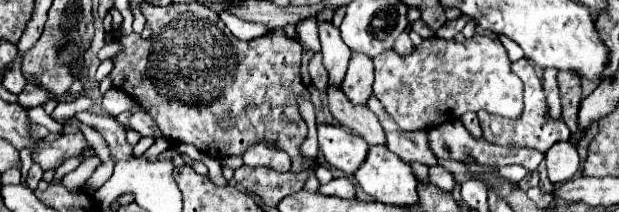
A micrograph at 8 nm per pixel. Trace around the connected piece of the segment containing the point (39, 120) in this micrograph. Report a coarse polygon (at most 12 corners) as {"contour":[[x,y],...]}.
{"contour":[[42,106],[27,109],[33,123],[49,129],[42,142],[54,142],[62,136],[63,125],[46,114]]}

